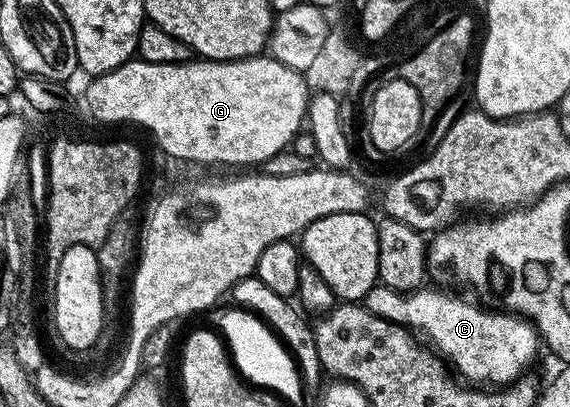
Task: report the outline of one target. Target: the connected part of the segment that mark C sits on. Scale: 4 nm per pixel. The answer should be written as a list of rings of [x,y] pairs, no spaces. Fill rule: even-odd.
[[[375,286],[368,290],[364,307],[372,314],[417,334],[471,385],[505,386],[513,384],[519,376],[527,375],[529,368],[526,367],[537,358],[540,349],[540,337],[533,324],[513,312],[491,310],[462,296],[465,295],[438,286],[423,286],[415,292],[397,292]]]

